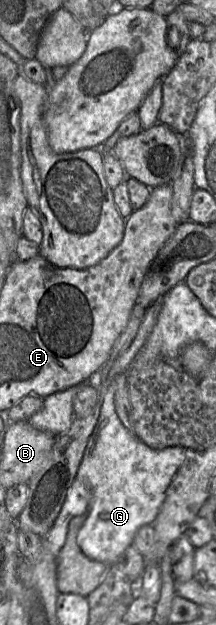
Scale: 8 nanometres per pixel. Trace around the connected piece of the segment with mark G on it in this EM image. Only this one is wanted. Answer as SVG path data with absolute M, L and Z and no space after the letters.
M114 380L104 395L99 418L89 437L76 477L67 491L58 517L45 537L49 550L55 556L64 546L70 521L75 517L81 517L82 524L76 534L76 543L83 554L91 560L109 566L115 564L124 550L133 545L138 529L143 525L153 525L166 491L185 460L186 449L183 447L152 449L130 433L117 415L115 391Z

